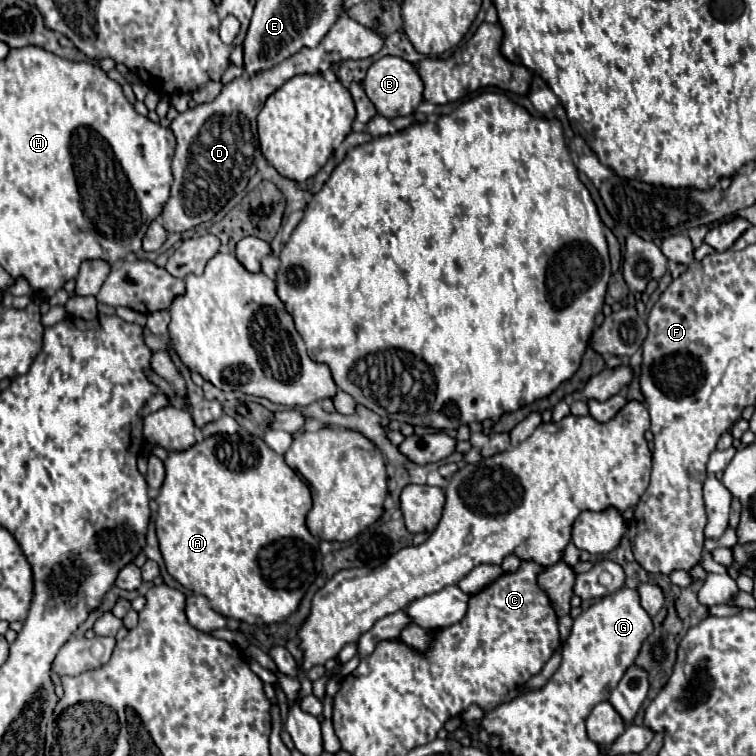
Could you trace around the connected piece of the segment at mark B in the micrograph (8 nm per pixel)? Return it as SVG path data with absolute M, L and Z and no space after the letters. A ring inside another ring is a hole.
M387 55L387 57L381 57L379 61L375 61L369 67L367 77L363 79L363 89L365 89L367 97L371 99L371 103L377 107L377 113L387 119L411 115L423 101L423 81L417 75L415 65L401 57Z

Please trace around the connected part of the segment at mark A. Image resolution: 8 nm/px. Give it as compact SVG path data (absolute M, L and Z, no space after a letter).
M249 433L213 435L213 437L203 439L201 443L195 443L187 451L169 453L169 457L165 461L165 469L167 469L165 483L159 491L159 497L155 499L159 505L155 521L157 521L157 537L159 537L161 555L165 559L169 575L175 581L179 581L185 589L199 593L199 595L205 595L217 613L231 617L231 619L239 619L239 621L245 621L251 625L261 625L261 623L281 623L289 615L293 615L299 609L299 603L301 603L305 591L315 581L315 577L319 575L321 565L323 565L323 555L319 551L319 539L315 539L305 525L305 517L311 509L311 491L309 491L307 483L293 469L289 469L285 459L281 455L277 455L273 449L269 449L263 439L253 437Z

